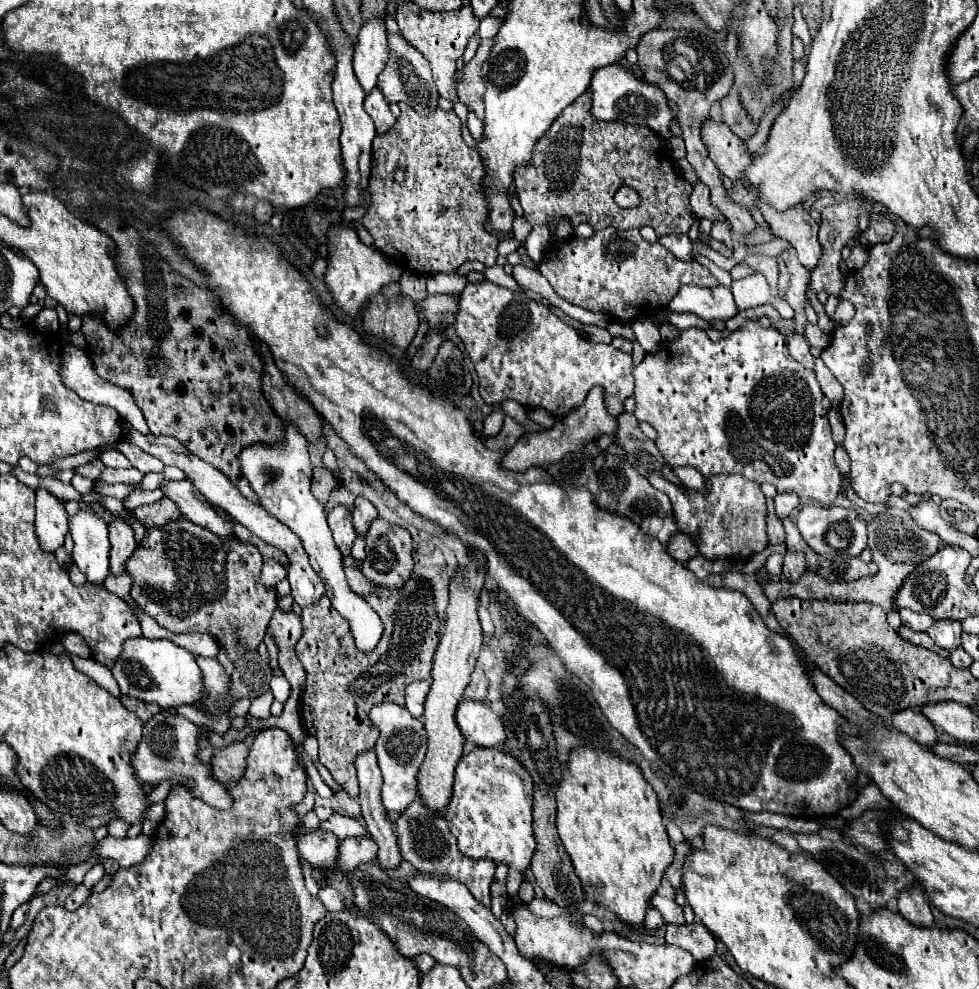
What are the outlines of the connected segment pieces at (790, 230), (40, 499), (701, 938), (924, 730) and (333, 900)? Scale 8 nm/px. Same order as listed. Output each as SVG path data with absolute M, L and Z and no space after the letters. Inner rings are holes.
M760 201L760 211L770 223L772 233L778 239L788 241L796 249L800 263L804 267L816 267L824 249L818 239L818 223L808 213L804 213L802 205L778 213L772 207L764 205L764 201Z
M42 487L36 489L36 535L38 535L44 551L54 553L58 547L62 547L66 533L68 533L68 515L64 511L64 503L60 499L56 499L50 491L46 491Z
M698 921L682 927L666 925L666 945L676 945L680 949L686 949L698 963L712 959L712 955L716 953L714 935Z
M902 709L892 715L892 727L906 733L910 739L914 739L920 745L932 747L936 743L936 729L934 725L920 713L912 709Z
M332 887L321 888L318 897L329 912L338 912L344 908L344 899Z

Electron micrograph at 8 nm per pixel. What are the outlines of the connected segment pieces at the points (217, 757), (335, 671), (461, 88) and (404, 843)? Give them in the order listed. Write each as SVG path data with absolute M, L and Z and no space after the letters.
M234 741L226 749L220 749L214 753L214 761L212 761L214 777L220 783L232 785L240 781L240 777L244 775L244 767L246 767L248 747L250 745L244 741Z
M410 577L394 591L376 585L374 591L368 593L368 605L384 623L382 639L372 653L360 653L356 649L348 621L332 609L326 595L302 609L304 635L296 645L296 657L306 671L306 685L300 699L304 727L318 739L320 763L352 797L358 797L356 757L372 749L378 739L378 729L366 719L368 711L382 701L404 705L406 685L430 679L432 657L444 629L444 623L434 609L432 587L420 577Z
M492 39L490 41L482 41L476 55L472 57L472 61L464 67L464 77L458 83L458 97L482 119L484 115L484 103L482 103L482 95L484 95L484 83L480 77L480 65L486 61L488 53L492 49Z
M418 797L414 799L406 811L400 813L400 817L396 819L396 837L398 837L398 845L400 845L400 855L402 859L406 859L408 863L412 863L416 867L416 871L424 873L424 875L448 875L448 879L460 881L464 883L470 893L476 897L476 901L480 901L484 907L490 907L492 897L490 897L490 885L496 873L496 865L492 865L492 861L488 859L470 859L464 853L460 853L458 845L456 845L456 837L452 837L452 831L448 829L448 821L444 817L442 811L434 811L428 805L424 805L424 801Z

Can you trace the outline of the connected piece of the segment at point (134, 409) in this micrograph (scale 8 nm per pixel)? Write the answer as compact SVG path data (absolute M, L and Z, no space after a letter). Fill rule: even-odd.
M68 345L68 347L64 347L62 359L64 359L64 361L62 361L60 373L62 373L64 383L66 383L72 391L76 391L82 399L92 401L92 403L96 403L96 405L114 407L114 409L120 413L120 417L122 417L132 429L140 431L142 435L148 435L148 433L150 433L150 429L148 429L148 425L146 425L146 421L144 421L144 417L142 417L140 407L136 405L136 401L132 401L132 393L128 393L126 389L120 389L118 385L108 385L108 381L104 381L104 379L92 369L92 363L88 361L88 353L86 353L86 351L80 351L78 347Z

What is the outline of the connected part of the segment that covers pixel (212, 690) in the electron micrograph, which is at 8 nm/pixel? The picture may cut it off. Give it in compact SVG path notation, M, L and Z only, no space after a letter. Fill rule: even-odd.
M198 655L196 663L200 665L202 679L204 679L204 697L200 697L198 701L202 705L202 711L212 719L228 717L234 705L230 695L232 679L226 675L218 659L206 659Z

